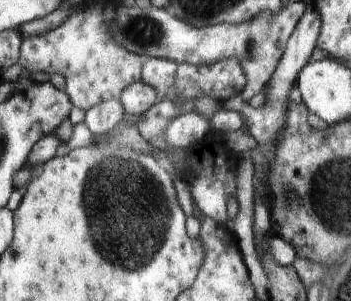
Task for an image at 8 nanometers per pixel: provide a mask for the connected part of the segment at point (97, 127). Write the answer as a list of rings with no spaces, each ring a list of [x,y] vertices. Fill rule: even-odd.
[[[119,99],[106,100],[100,102],[100,105],[92,106],[87,111],[84,122],[94,136],[106,136],[125,117],[125,109]]]

